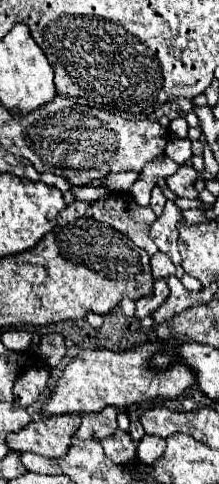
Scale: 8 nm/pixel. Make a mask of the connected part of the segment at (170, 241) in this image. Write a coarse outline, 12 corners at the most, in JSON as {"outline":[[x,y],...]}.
{"outline":[[172,201],[150,225],[152,241],[180,265],[176,223],[182,211]]}

